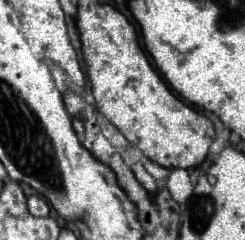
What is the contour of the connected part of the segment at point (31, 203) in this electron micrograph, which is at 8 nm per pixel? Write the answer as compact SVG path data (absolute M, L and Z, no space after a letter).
M30 195L28 197L28 211L34 217L46 217L50 213L50 207L48 207L48 203L40 195Z

